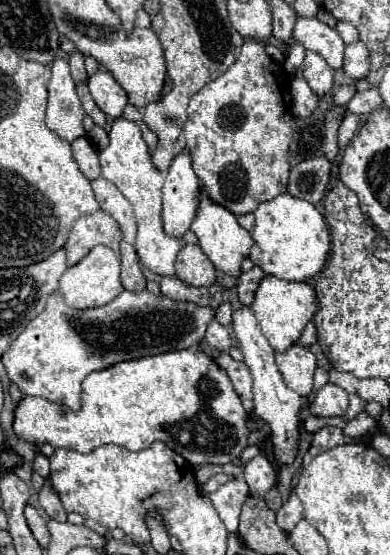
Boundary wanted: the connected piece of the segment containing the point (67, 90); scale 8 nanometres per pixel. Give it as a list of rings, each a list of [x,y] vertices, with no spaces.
[[[58,58],[52,64],[52,78],[48,82],[46,126],[66,142],[72,142],[86,134],[82,128],[82,118],[84,110],[80,106],[68,62],[64,58]]]

